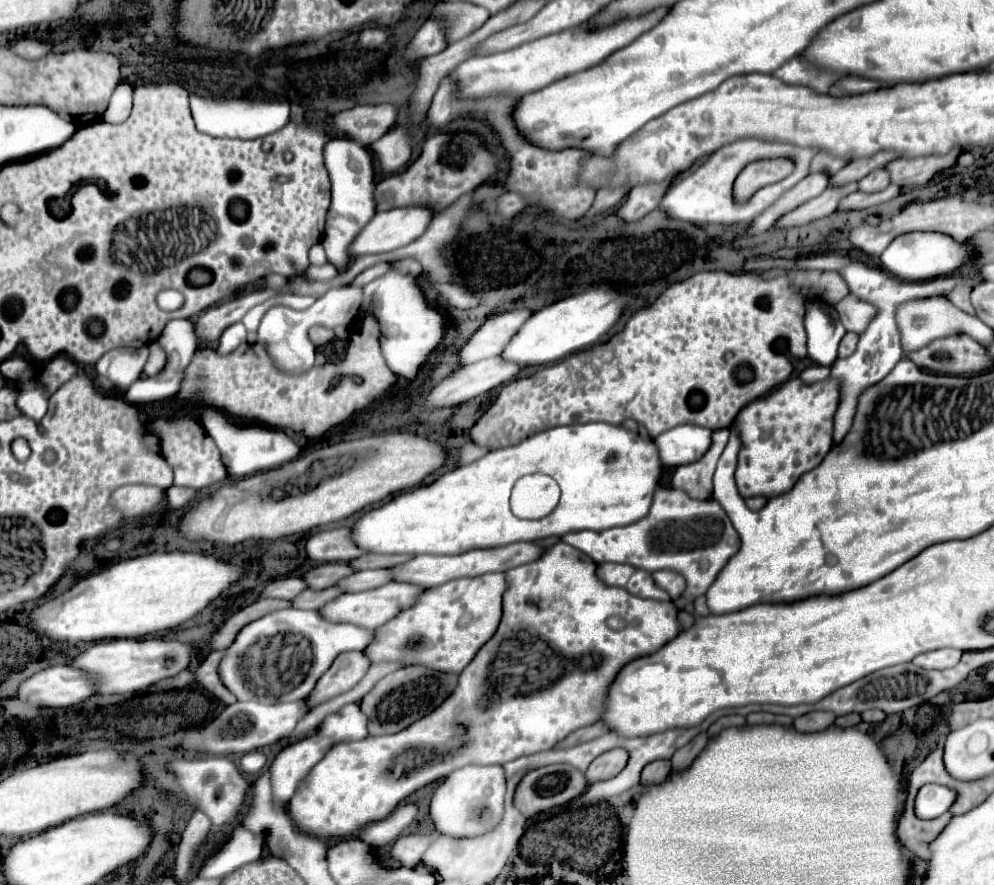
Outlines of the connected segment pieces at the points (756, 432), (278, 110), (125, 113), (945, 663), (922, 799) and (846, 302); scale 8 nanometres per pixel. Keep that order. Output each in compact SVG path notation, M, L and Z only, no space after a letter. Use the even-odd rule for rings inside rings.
M793 377L783 385L779 385L777 389L773 389L769 395L755 399L741 409L733 427L741 441L735 483L743 499L757 497L757 495L777 497L781 493L787 493L803 473L815 469L825 459L825 453L829 453L829 449L833 447L833 417L841 401L839 385L841 381L833 377L827 377L813 385L805 385L799 377Z
M191 93L191 115L197 131L211 137L227 139L257 139L271 133L277 133L289 121L289 101L267 101L251 97L233 97L233 99L211 99Z
M121 83L111 97L111 103L109 103L103 119L107 123L123 123L129 117L131 107L133 107L133 85Z
M937 649L937 651L917 655L913 659L913 663L923 669L949 669L949 667L957 665L961 655L963 655L963 651L959 651L959 649Z
M925 785L917 793L915 813L921 819L935 819L935 817L947 813L955 799L957 799L957 793L953 793L953 789L949 789L949 787Z
M847 295L845 299L841 299L837 305L835 305L839 317L841 317L841 323L847 331L853 331L857 335L861 335L869 321L873 321L873 317L877 315L877 307L873 307L871 303L855 297L855 295Z

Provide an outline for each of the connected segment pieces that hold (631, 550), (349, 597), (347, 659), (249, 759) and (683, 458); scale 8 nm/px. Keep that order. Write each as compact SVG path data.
M659 487L653 497L653 505L647 517L627 527L615 527L607 531L581 531L567 533L565 543L581 549L595 563L627 563L645 571L673 569L687 579L685 593L675 601L679 609L691 603L695 597L705 595L711 583L727 561L739 551L739 535L731 525L723 507L711 501L693 501L685 493Z
M391 581L383 587L377 589L369 589L369 591L361 591L361 593L343 593L339 599L327 603L321 613L337 623L353 623L365 629L377 629L381 625L385 625L385 621L391 621L393 617L397 617L397 613L401 613L401 609L409 609L409 605L417 603L417 597L423 593L425 589L421 585L409 585L409 583L399 583L399 581Z
M361 651L341 653L333 661L333 665L325 671L325 675L317 681L313 693L307 697L307 703L311 707L315 707L319 703L325 703L325 701L349 691L363 679L369 665L371 665L371 661Z
M251 751L251 753L245 753L239 761L241 765L241 771L247 773L247 775L257 775L263 767L265 767L265 755L261 751Z
M679 425L655 439L661 461L669 467L693 463L711 447L711 429L699 425Z

